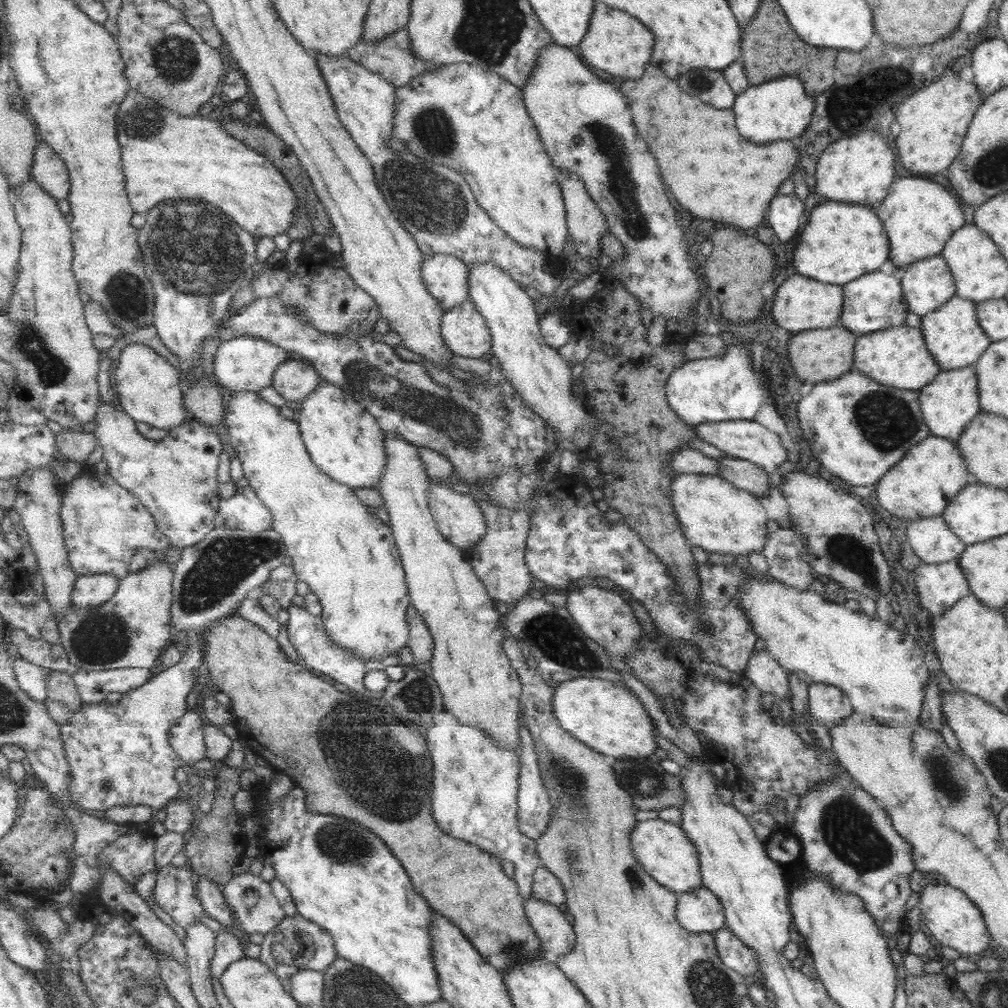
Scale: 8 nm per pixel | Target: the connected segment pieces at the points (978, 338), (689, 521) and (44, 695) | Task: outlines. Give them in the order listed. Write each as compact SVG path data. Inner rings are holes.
M954 295L938 309L921 318L927 349L942 371L973 365L991 345L992 340L982 330L976 316L976 302Z
M682 473L673 486L673 498L675 509L678 510L680 522L686 531L691 542L700 546L702 550L709 553L733 554L737 557L740 554L747 555L750 552L762 552L767 542L766 534L766 511L760 503L760 498L747 490L736 487L719 474L688 474Z
M21 659L16 660L15 666L20 686L34 699L47 701L49 699L49 674L52 674L52 670Z

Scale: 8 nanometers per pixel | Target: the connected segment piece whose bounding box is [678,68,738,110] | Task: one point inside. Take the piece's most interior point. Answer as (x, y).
(711, 85)

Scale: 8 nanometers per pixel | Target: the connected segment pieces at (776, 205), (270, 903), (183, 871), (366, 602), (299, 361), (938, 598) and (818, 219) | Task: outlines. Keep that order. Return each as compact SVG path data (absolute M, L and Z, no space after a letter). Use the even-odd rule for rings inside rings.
M778 194L768 208L768 222L782 242L792 240L800 232L806 206L796 195Z
M252 872L234 876L223 886L227 901L248 934L270 934L287 917L270 881Z
M166 866L157 878L158 888L154 891L157 904L167 911L173 920L184 929L192 928L199 920L216 931L226 929L221 922L208 914L199 896L195 897L197 887L193 870L185 867Z
M233 392L227 410L230 447L243 460L251 488L273 512L273 528L283 536L288 547L288 559L295 568L296 579L307 583L322 601L323 618L331 639L362 659L395 657L411 641L408 610L413 601L403 553L392 525L383 523L379 515L367 510L367 503L355 489L338 482L316 464L300 423L280 414L280 406L264 398L260 392Z
M294 357L280 365L275 374L274 388L288 400L303 402L324 382L323 375L305 359Z
M959 558L940 564L922 563L913 573L920 606L935 617L944 615L960 598L972 594Z
M820 202L810 212L808 224L798 236L798 246L794 248L794 268L798 274L813 278L818 282L843 285L866 273L879 270L890 257L890 243L884 226L875 213L873 206L860 206L844 202Z

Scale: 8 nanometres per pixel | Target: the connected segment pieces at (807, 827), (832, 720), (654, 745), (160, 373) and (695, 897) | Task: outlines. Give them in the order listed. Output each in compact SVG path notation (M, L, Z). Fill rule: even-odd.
M839 768L833 778L827 778L817 784L813 790L800 797L798 809L794 813L792 833L797 837L801 846L800 862L812 872L821 874L831 886L843 892L851 892L864 901L865 909L875 918L875 923L883 933L891 938L893 944L902 932L908 934L905 912L906 902L912 894L910 889L910 875L915 870L912 860L912 846L908 844L893 827L889 814L881 804L865 790L858 788L856 781L849 772ZM886 884L898 886L896 899L889 899L884 895Z
M812 683L807 687L809 712L818 725L830 729L854 712L849 698L837 686Z
M576 677L562 682L556 690L555 713L559 722L580 741L600 750L602 754L618 759L623 757L656 759L656 750L661 748L656 736L657 726L632 689L603 678Z
M143 343L128 345L122 350L119 359L120 364L115 373L115 391L117 400L132 418L139 424L144 422L171 432L188 420L189 410L182 390L179 368Z
M704 886L679 895L678 915L682 925L696 933L714 932L726 922L726 911L718 895Z

